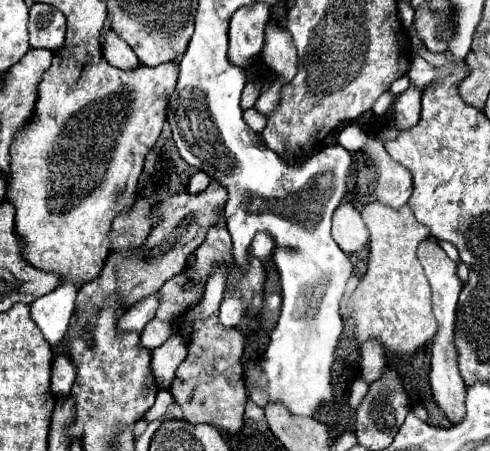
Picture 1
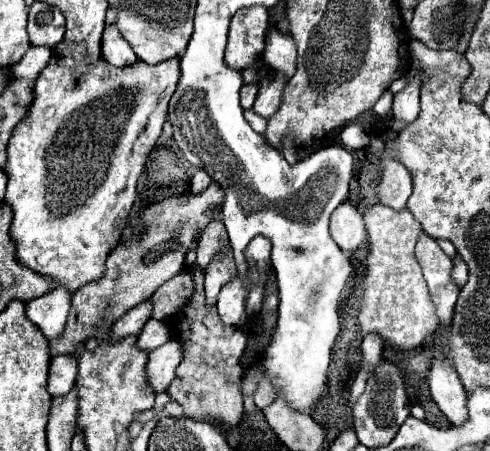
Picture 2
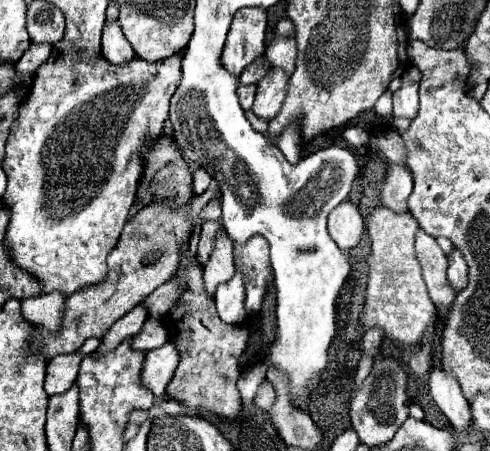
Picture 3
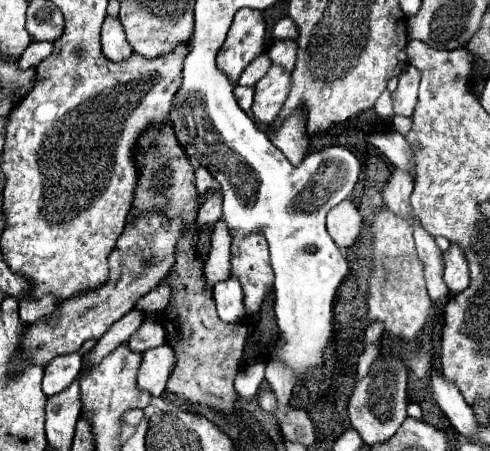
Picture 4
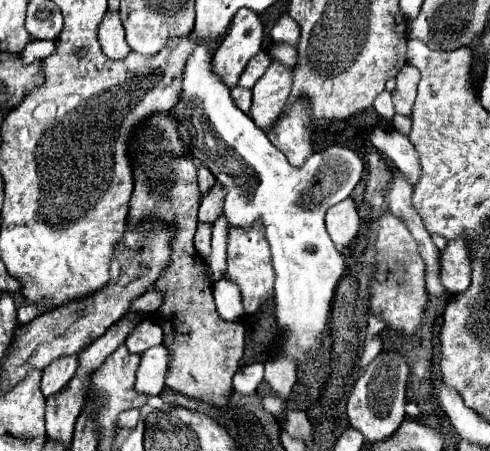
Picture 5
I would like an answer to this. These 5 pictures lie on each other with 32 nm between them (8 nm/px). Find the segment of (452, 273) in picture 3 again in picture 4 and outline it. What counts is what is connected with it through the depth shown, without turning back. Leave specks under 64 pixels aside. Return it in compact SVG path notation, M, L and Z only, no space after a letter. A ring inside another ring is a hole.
M452 244L448 252L444 252L444 260L446 260L446 270L444 270L444 280L448 284L448 288L458 294L464 288L468 288L470 284L470 276L468 276L468 264L466 258L462 256L462 248Z

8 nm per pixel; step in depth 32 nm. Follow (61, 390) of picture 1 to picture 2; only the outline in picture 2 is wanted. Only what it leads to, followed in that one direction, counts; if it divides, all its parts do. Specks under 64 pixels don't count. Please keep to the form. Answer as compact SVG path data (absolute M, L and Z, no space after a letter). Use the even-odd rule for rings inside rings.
M56 356L50 362L48 390L50 392L70 392L76 378L76 356Z

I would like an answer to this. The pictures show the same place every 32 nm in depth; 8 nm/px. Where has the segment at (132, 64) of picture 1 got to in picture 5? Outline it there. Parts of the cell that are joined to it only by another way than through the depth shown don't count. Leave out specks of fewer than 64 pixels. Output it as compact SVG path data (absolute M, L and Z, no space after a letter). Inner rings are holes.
M106 12L104 22L100 24L98 30L98 40L102 52L112 60L122 60L124 56L128 56L128 52L132 52L124 40L124 28L118 12Z

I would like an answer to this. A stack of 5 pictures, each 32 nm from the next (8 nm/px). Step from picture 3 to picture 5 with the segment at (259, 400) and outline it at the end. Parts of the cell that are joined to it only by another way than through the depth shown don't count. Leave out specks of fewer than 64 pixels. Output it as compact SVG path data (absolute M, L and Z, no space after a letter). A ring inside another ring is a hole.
M264 396L262 398L262 406L264 410L268 410L270 414L280 414L284 410L284 402L278 396Z

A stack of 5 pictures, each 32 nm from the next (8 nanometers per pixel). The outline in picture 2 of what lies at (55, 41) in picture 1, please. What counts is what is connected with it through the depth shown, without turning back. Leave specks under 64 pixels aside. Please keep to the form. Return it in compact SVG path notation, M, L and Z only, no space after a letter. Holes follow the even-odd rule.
M34 2L30 6L28 16L28 34L32 46L48 46L56 48L58 42L62 42L66 30L64 14L44 2Z

